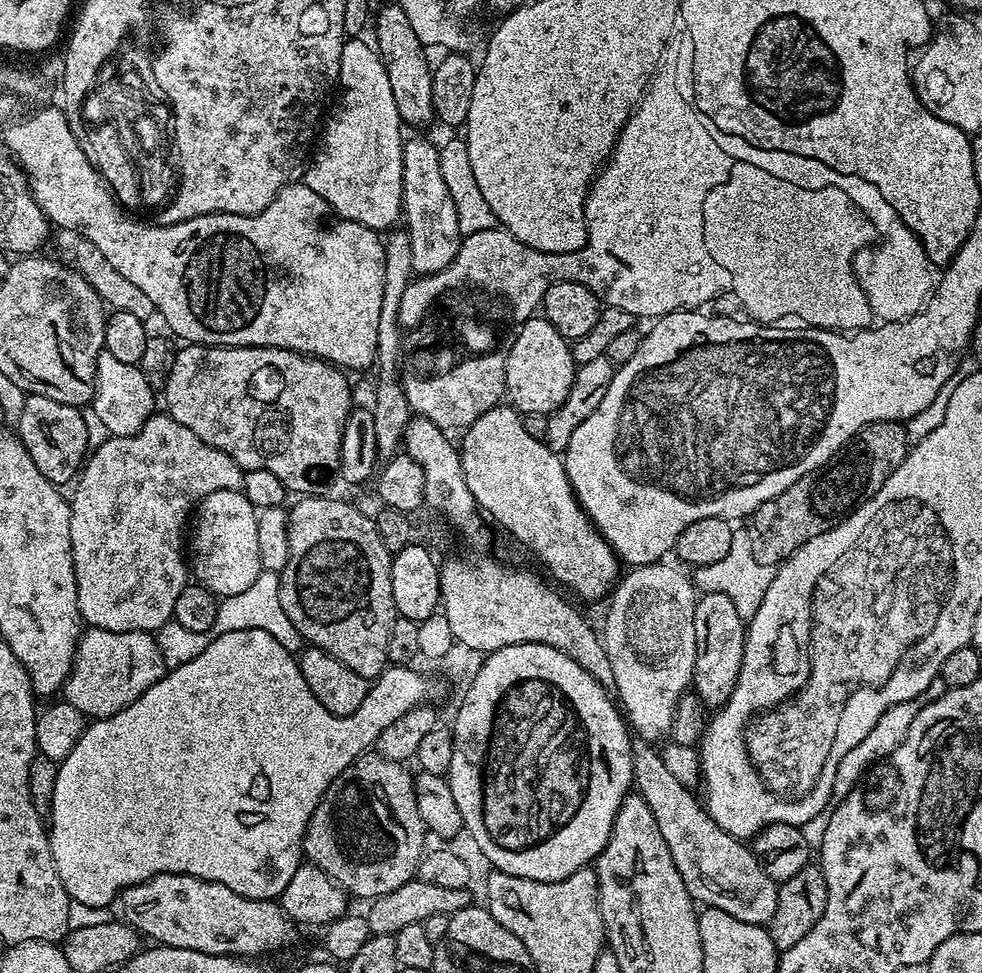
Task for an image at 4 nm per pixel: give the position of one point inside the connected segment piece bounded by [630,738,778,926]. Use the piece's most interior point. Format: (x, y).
(721, 872)

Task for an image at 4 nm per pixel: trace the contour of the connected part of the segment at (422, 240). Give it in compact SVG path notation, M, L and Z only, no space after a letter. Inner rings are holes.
M420 134L412 136L405 139L403 148L402 218L410 238L413 271L417 275L432 275L441 272L454 260L462 237L458 230L458 214L455 213L450 190L447 189L442 170L439 169L439 147L420 137Z

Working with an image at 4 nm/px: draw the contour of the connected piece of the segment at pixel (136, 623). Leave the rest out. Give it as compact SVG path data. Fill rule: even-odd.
M153 414L146 423L134 434L129 436L108 436L100 445L91 449L90 455L85 459L84 467L80 469L75 481L76 489L70 492L72 513L70 514L70 546L74 558L74 578L78 586L78 610L81 621L85 625L114 630L115 632L150 632L155 633L157 628L168 623L174 614L174 602L178 602L178 594L190 583L190 568L184 565L184 523L189 523L194 509L200 501L218 490L240 490L244 486L245 469L230 458L222 450L202 442L194 430L186 430L182 422L167 414Z

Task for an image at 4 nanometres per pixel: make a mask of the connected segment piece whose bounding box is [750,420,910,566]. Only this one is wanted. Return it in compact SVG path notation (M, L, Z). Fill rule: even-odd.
M899 420L864 425L864 428L853 434L821 468L815 468L802 474L802 478L798 478L798 482L794 482L789 488L782 490L782 494L770 498L770 502L762 502L762 506L758 506L758 510L752 513L750 535L756 557L766 564L776 566L792 556L794 550L798 550L806 542L810 542L810 538L818 538L818 534L826 534L844 517L855 512L861 504L874 498L874 494L878 494L878 490L882 490L886 478L890 478L890 474L894 474L894 470L898 470L898 466L902 466L902 462L908 456L909 447L908 429Z

